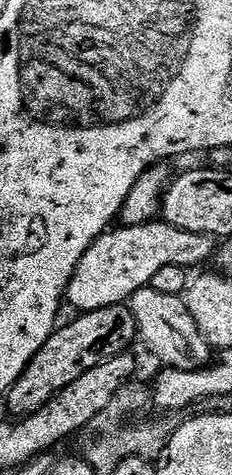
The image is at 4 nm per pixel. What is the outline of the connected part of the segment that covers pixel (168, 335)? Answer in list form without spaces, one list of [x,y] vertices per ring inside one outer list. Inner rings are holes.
[[[145,288],[130,300],[130,307],[137,322],[139,341],[144,341],[145,348],[158,361],[164,362],[160,364],[174,370],[188,371],[197,363],[204,364],[209,361],[207,358],[210,347],[204,341],[204,335],[197,330],[196,321],[181,296],[166,296],[157,290]],[[196,358],[200,362],[196,362]]]

